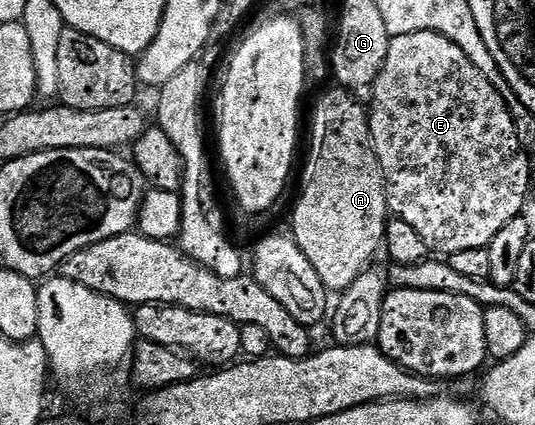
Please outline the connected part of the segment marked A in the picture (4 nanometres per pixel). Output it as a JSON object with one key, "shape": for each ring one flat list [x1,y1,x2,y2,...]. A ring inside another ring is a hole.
{"shape":[[345,89,323,90,314,112,310,115,310,152,306,155,306,168,302,171,302,192,294,207,292,238,298,248,312,261,312,269,320,277,327,292,347,291,362,272,371,266,377,251,381,252,386,238,388,208,386,205,386,179,380,161,370,140,368,111,359,100]]}

